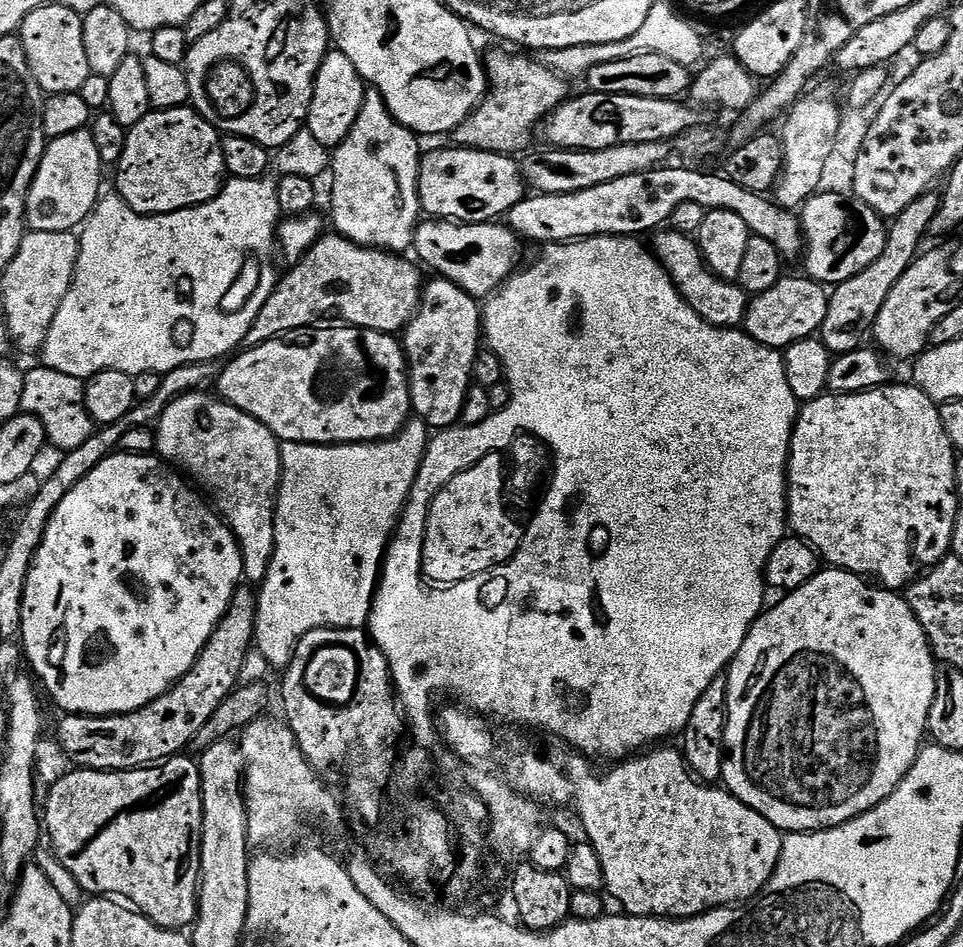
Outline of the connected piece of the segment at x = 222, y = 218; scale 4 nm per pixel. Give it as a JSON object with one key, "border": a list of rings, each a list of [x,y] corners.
{"border":[[[261,178],[258,180],[229,179],[220,193],[197,208],[183,208],[177,212],[167,212],[162,215],[144,216],[136,212],[118,194],[101,195],[96,208],[88,217],[79,233],[80,253],[77,256],[76,270],[73,274],[69,292],[62,298],[57,313],[54,314],[53,324],[46,334],[42,347],[43,367],[58,370],[58,374],[70,374],[85,382],[100,372],[124,372],[130,377],[138,377],[143,372],[165,374],[186,364],[219,361],[220,356],[227,357],[235,353],[245,343],[248,331],[254,326],[263,304],[270,298],[278,283],[278,276],[268,261],[268,251],[273,251],[276,230],[282,220],[280,203],[276,197],[275,179]]]}

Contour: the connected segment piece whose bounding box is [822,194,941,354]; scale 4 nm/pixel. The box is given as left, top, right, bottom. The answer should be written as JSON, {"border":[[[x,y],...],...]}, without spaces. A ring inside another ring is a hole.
{"border":[[[932,195],[920,196],[914,202],[910,202],[910,206],[906,206],[906,210],[902,210],[902,214],[895,216],[887,229],[886,246],[874,263],[866,266],[866,270],[862,270],[854,278],[835,285],[831,289],[826,310],[826,322],[822,329],[822,339],[829,352],[833,354],[852,352],[855,348],[861,347],[863,340],[860,339],[864,335],[866,337],[869,335],[890,290],[894,290],[898,278],[902,278],[902,274],[906,274],[912,261],[917,259],[918,253],[921,251],[920,243],[924,240],[924,232],[926,236],[931,229],[932,219],[939,210],[941,202],[939,195]]]}

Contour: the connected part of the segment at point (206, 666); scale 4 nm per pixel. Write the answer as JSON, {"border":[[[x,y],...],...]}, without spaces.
{"border":[[[245,590],[237,591],[232,604],[228,607],[228,612],[226,615],[220,619],[220,625],[214,630],[214,634],[206,642],[206,646],[202,651],[200,651],[200,656],[194,662],[194,666],[190,671],[185,674],[176,684],[173,684],[171,688],[168,689],[166,694],[162,694],[154,702],[150,702],[146,706],[142,706],[138,710],[133,712],[127,712],[121,716],[73,716],[71,714],[61,715],[59,718],[60,725],[56,728],[56,740],[60,743],[60,748],[64,751],[64,756],[69,760],[69,765],[75,766],[80,770],[87,770],[89,772],[129,772],[135,768],[147,768],[149,766],[155,766],[165,760],[169,760],[170,757],[183,753],[185,749],[189,747],[189,744],[192,739],[195,738],[195,735],[202,730],[203,726],[206,725],[206,722],[210,722],[211,715],[218,710],[224,699],[231,695],[234,689],[241,683],[242,673],[244,671],[244,659],[247,656],[249,649],[253,647],[254,644],[254,629],[256,626],[256,605],[257,601],[254,599],[253,593],[252,596]]]}

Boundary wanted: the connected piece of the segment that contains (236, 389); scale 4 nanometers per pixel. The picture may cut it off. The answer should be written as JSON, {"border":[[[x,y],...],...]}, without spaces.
{"border":[[[349,326],[300,328],[249,347],[233,355],[228,362],[219,369],[214,384],[219,399],[265,424],[281,442],[375,444],[378,440],[396,436],[413,415],[408,359],[404,356],[401,341],[386,332]]]}

